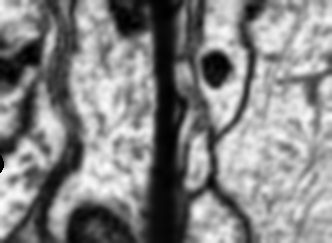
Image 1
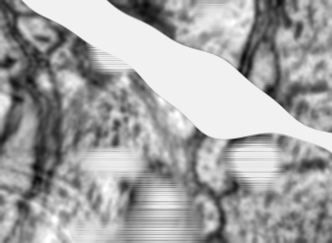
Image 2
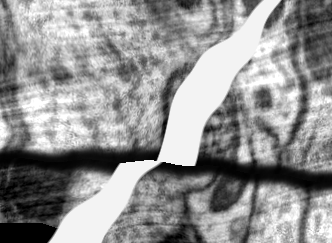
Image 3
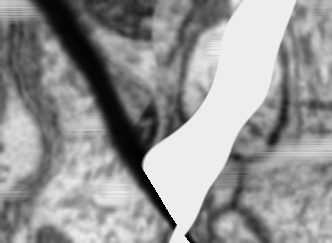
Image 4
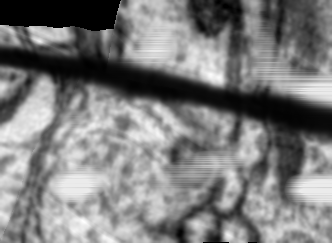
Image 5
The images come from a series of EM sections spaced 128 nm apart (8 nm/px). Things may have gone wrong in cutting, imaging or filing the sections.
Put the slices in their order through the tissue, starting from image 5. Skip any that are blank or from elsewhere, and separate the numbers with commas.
5, 2, 4, 1, 3

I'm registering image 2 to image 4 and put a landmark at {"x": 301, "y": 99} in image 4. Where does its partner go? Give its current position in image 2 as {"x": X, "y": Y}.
{"x": 290, "y": 72}

